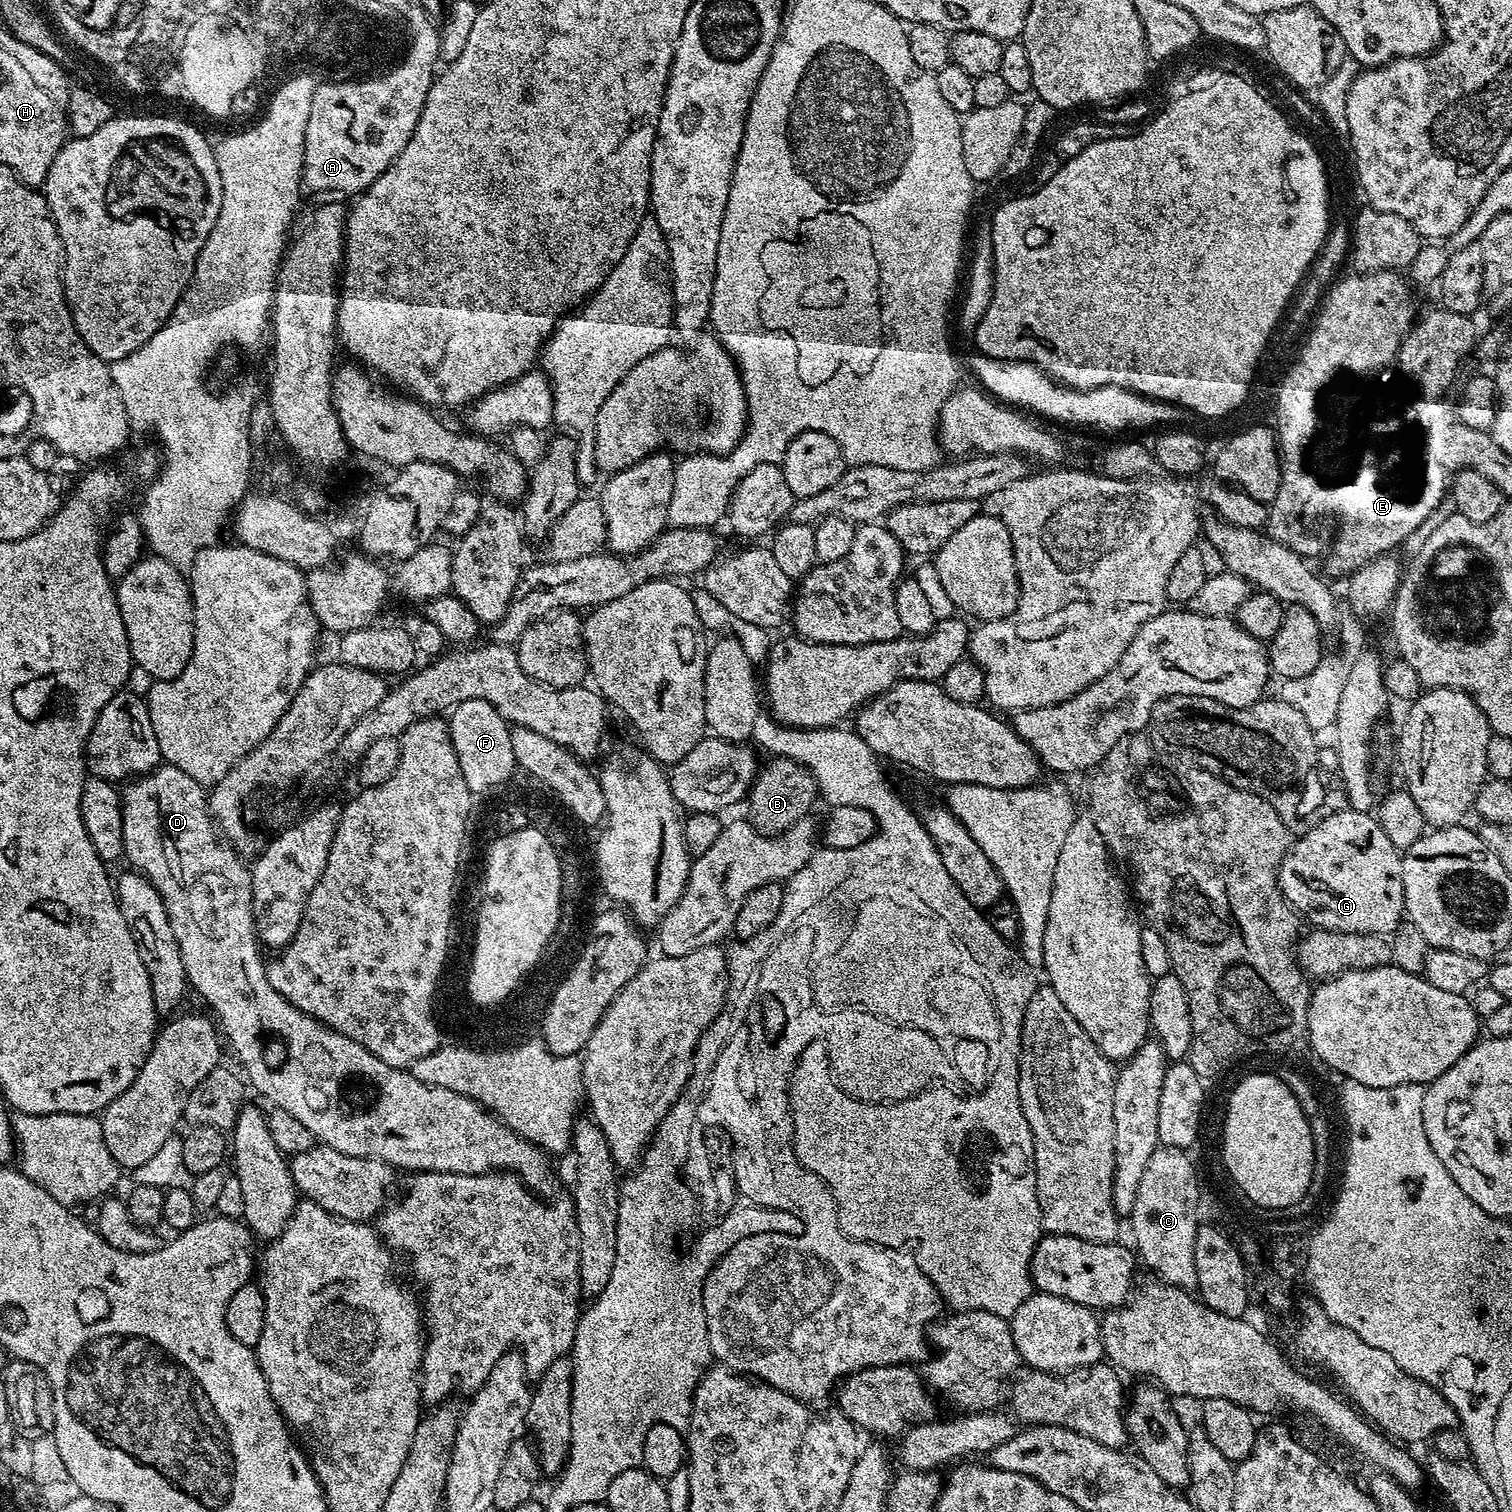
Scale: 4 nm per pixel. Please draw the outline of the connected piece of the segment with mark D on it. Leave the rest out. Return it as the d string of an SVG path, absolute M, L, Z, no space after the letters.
M164 764L146 776L133 779L123 789L122 803L124 805L122 810L122 818L124 819L122 822L123 859L129 860L132 863L129 865L135 871L143 872L144 877L158 890L158 894L166 906L166 914L170 914L170 927L174 929L174 938L178 938L178 950L182 950L182 966L186 966L191 991L193 993L196 991L212 1007L211 1015L218 1021L218 1028L223 1039L227 1043L228 1040L232 1043L232 1048L236 1051L241 1066L244 1067L245 1073L243 1072L243 1075L246 1077L247 1083L251 1087L253 1084L269 1100L269 1105L272 1108L281 1108L286 1110L286 1114L294 1114L294 1118L298 1118L298 1122L303 1122L306 1130L310 1130L310 1134L314 1134L319 1143L330 1146L342 1154L350 1154L363 1160L380 1160L383 1164L392 1165L396 1170L409 1168L407 1171L412 1174L417 1172L453 1172L467 1176L481 1176L484 1172L511 1172L513 1176L519 1176L526 1187L537 1196L552 1198L557 1195L556 1172L552 1169L553 1157L543 1148L539 1148L537 1144L532 1144L514 1130L510 1130L497 1116L482 1107L478 1101L466 1098L454 1090L431 1088L418 1082L418 1078L414 1078L411 1071L386 1066L386 1062L382 1062L382 1058L374 1058L374 1054L370 1054L370 1050L366 1050L366 1046L358 1046L358 1042L338 1034L332 1028L327 1028L322 1022L315 1020L313 1016L307 1016L305 1012L298 1010L290 1002L286 1002L286 998L282 998L282 994L278 994L278 990L274 990L274 986L270 986L265 957L260 957L262 945L256 939L256 918L252 915L252 873L249 865L240 861L243 860L241 853L237 852L224 839L220 829L216 827L215 819L208 810L208 792L205 785L194 782L194 778L190 778L190 774L178 770L173 764Z

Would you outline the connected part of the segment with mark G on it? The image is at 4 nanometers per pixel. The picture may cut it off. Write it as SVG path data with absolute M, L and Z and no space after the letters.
M1345 810L1318 822L1303 833L1284 855L1280 863L1280 889L1286 902L1316 928L1339 932L1379 932L1391 934L1405 919L1404 887L1402 886L1401 849L1386 838L1386 830L1367 812Z

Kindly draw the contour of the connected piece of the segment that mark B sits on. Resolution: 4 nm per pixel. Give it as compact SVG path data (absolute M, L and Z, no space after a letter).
M774 758L770 764L759 771L751 788L748 790L746 803L748 806L747 821L758 834L763 836L777 836L799 820L805 819L812 808L812 803L818 800L815 777L808 767L797 761Z

